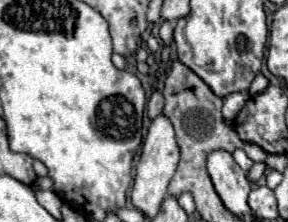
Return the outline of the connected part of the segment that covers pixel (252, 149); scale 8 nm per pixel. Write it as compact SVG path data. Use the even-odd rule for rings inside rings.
M244 143L244 147L240 147L246 151L246 155L252 159L252 161L264 161L266 159L266 153L264 149L260 149L256 143Z

